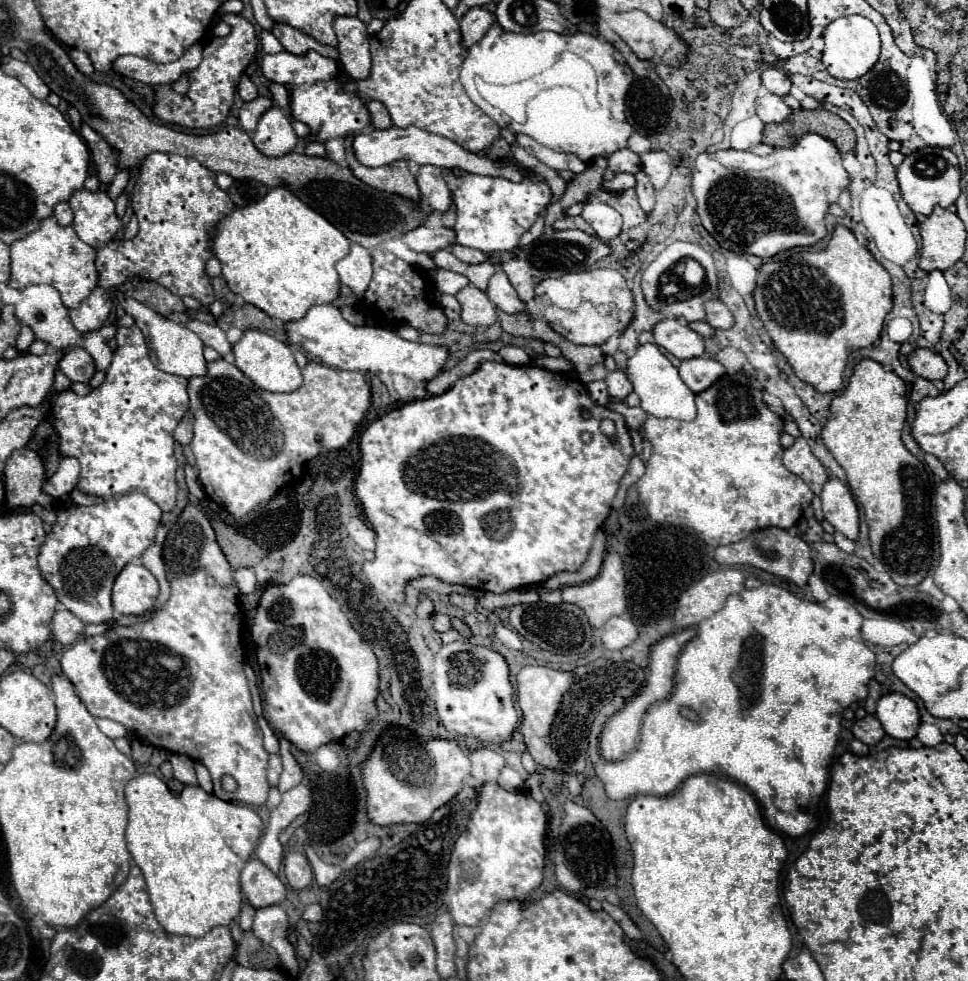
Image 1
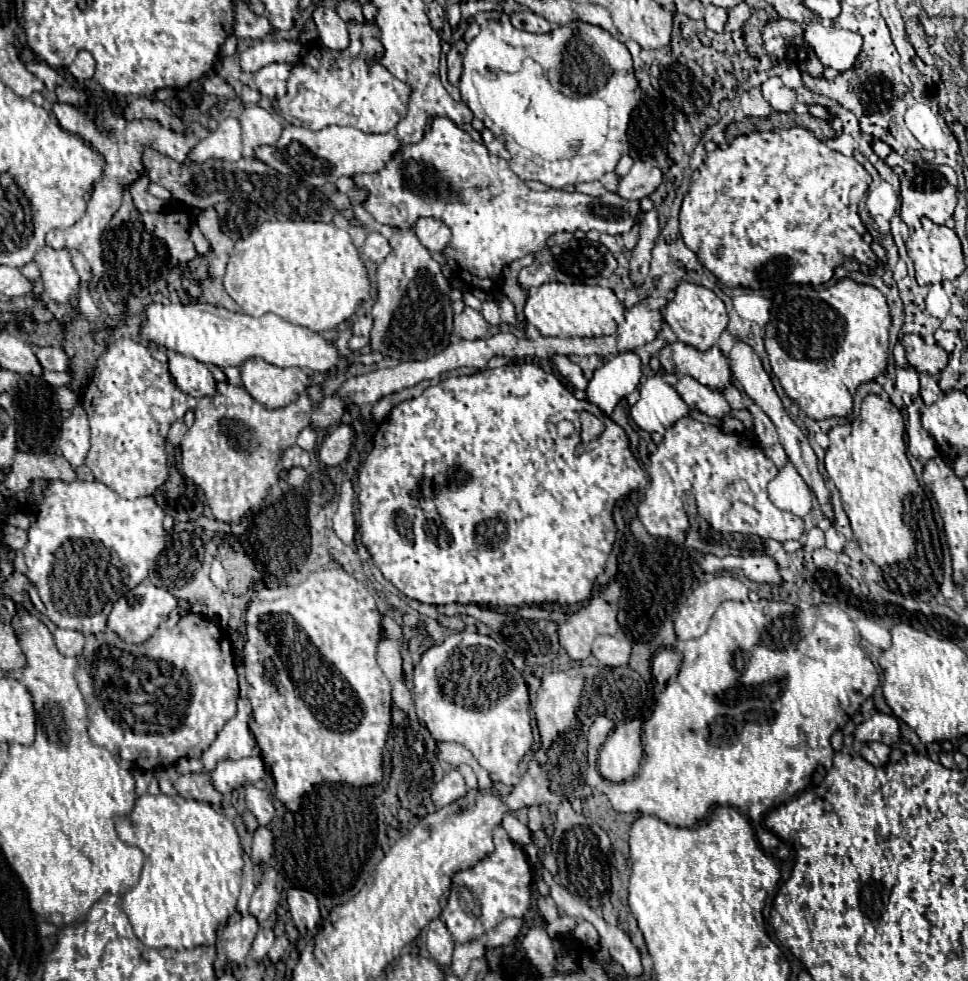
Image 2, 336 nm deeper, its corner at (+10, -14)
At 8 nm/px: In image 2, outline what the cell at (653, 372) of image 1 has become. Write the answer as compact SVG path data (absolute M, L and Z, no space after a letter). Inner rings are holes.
M660 375L646 377L646 381L638 387L638 393L640 399L630 409L630 417L640 429L648 433L656 431L662 435L666 427L690 415L686 401L672 385L664 383Z

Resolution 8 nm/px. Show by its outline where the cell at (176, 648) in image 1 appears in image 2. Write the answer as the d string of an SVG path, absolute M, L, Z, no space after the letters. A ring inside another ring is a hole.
M194 613L184 615L172 629L156 629L150 639L138 645L122 641L110 629L106 631L106 639L88 639L78 661L76 681L88 703L88 733L92 743L106 747L114 755L118 751L122 759L146 771L174 765L180 757L200 757L224 723L236 715L238 677L229 642L217 623Z

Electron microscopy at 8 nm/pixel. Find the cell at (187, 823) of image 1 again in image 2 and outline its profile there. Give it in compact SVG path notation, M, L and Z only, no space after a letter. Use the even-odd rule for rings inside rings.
M142 795L136 799L128 815L116 817L118 837L132 847L142 849L144 869L140 881L122 897L122 909L130 919L136 937L154 949L192 949L198 945L214 945L218 929L226 923L230 913L236 911L236 899L242 885L242 839L236 825L214 811L208 803L188 801L180 795Z

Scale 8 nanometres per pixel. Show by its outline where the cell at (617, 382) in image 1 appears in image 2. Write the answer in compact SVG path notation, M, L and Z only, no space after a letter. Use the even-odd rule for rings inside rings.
M632 351L620 353L594 371L594 377L586 387L588 401L610 415L618 401L638 387L640 377L640 357Z

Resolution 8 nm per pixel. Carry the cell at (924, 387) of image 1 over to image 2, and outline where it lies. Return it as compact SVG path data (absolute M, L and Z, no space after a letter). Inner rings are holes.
M922 373L922 375L920 375L920 397L922 397L924 405L930 405L930 403L938 401L940 395L942 395L942 391L940 391L940 387L938 387L936 377Z

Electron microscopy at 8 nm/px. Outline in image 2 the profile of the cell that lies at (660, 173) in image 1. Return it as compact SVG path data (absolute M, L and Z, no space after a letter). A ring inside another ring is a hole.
M636 161L630 173L620 179L618 195L628 201L640 201L642 197L654 193L660 183L662 183L662 171L658 167L652 167L644 161Z

